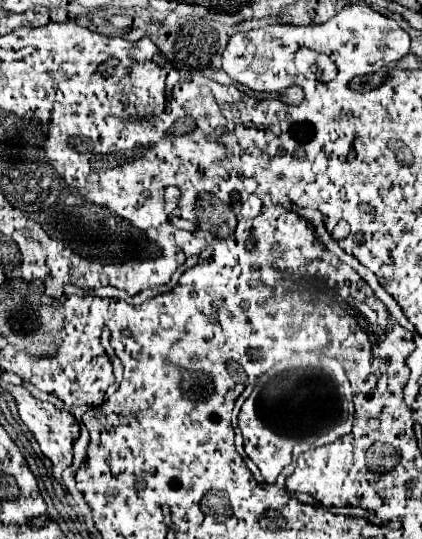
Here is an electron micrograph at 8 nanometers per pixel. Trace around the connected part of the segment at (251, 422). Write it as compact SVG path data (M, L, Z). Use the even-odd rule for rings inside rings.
M256 386L244 402L245 410L242 409L239 412L239 428L247 456L257 464L265 482L273 484L281 474L281 470L291 464L297 440L275 434L263 424L255 407L259 388Z

